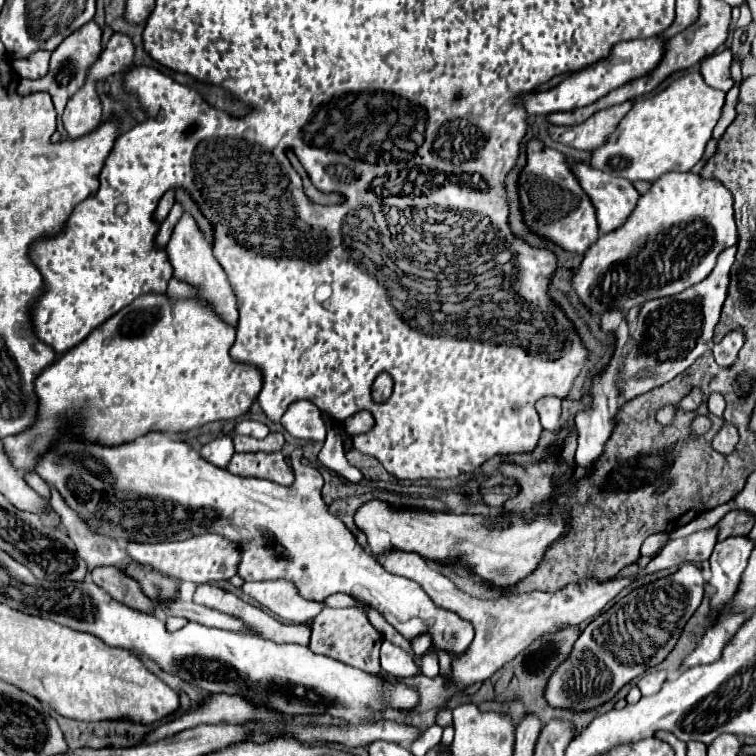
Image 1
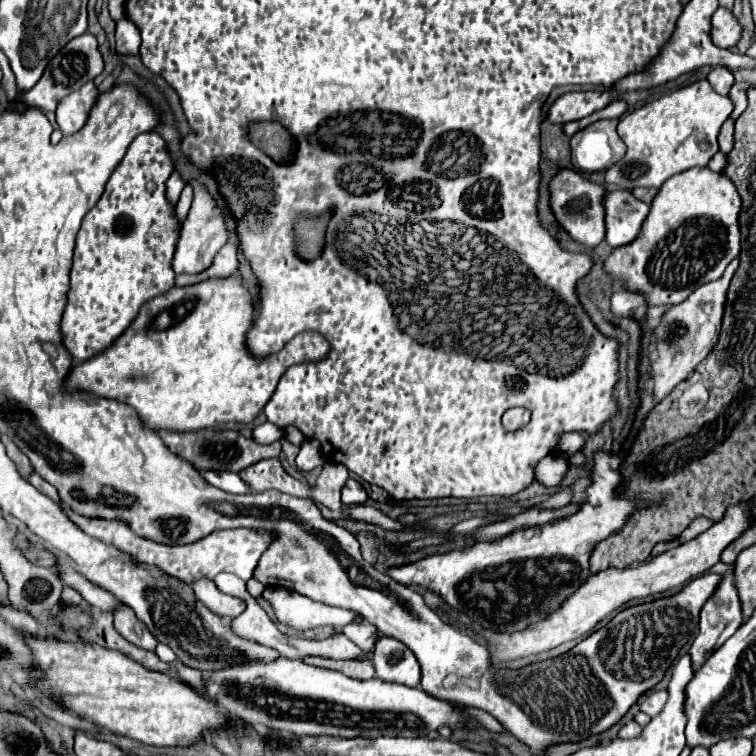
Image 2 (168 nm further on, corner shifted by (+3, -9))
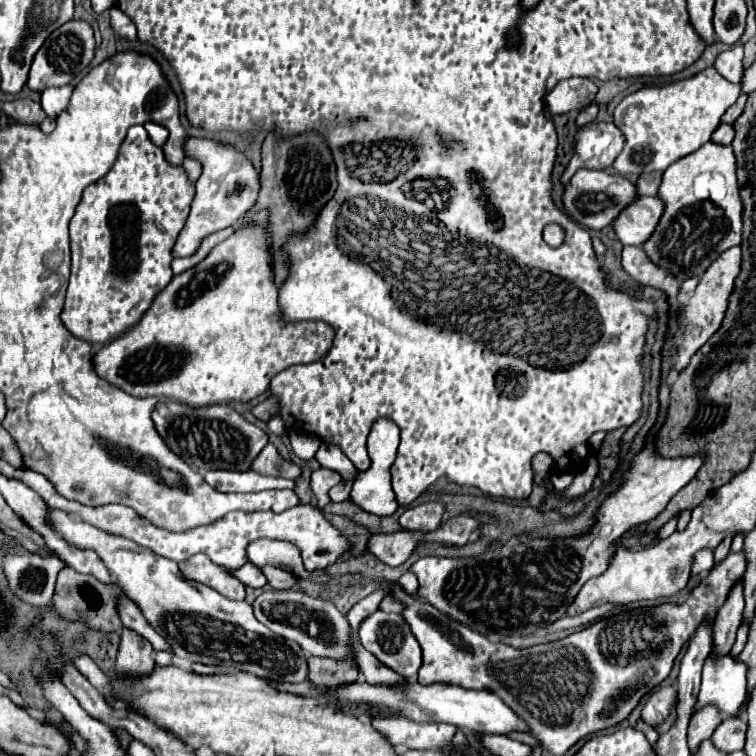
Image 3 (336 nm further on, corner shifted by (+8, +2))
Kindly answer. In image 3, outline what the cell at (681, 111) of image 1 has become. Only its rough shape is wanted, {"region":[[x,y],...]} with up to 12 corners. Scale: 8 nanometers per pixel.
{"region":[[714,67],[614,109],[620,175],[694,153],[742,89]]}

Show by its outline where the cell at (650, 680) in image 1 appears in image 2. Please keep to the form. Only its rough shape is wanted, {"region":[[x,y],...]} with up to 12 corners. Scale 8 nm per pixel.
{"region":[[651,690],[641,702],[641,712],[653,718],[667,702],[667,690]]}

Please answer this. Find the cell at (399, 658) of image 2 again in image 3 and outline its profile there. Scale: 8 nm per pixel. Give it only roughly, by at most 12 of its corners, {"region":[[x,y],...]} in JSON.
{"region":[[376,611],[358,629],[364,649],[408,681],[422,665],[402,615]]}

